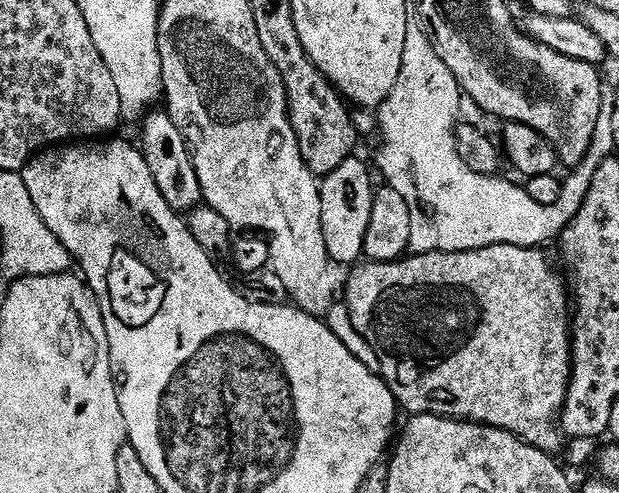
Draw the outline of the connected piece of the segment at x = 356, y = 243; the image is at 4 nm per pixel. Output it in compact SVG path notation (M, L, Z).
M360 156L348 158L334 172L323 175L320 182L322 200L322 236L326 240L329 259L356 264L364 258L366 228L370 228L370 208L374 191L370 184L370 166Z

